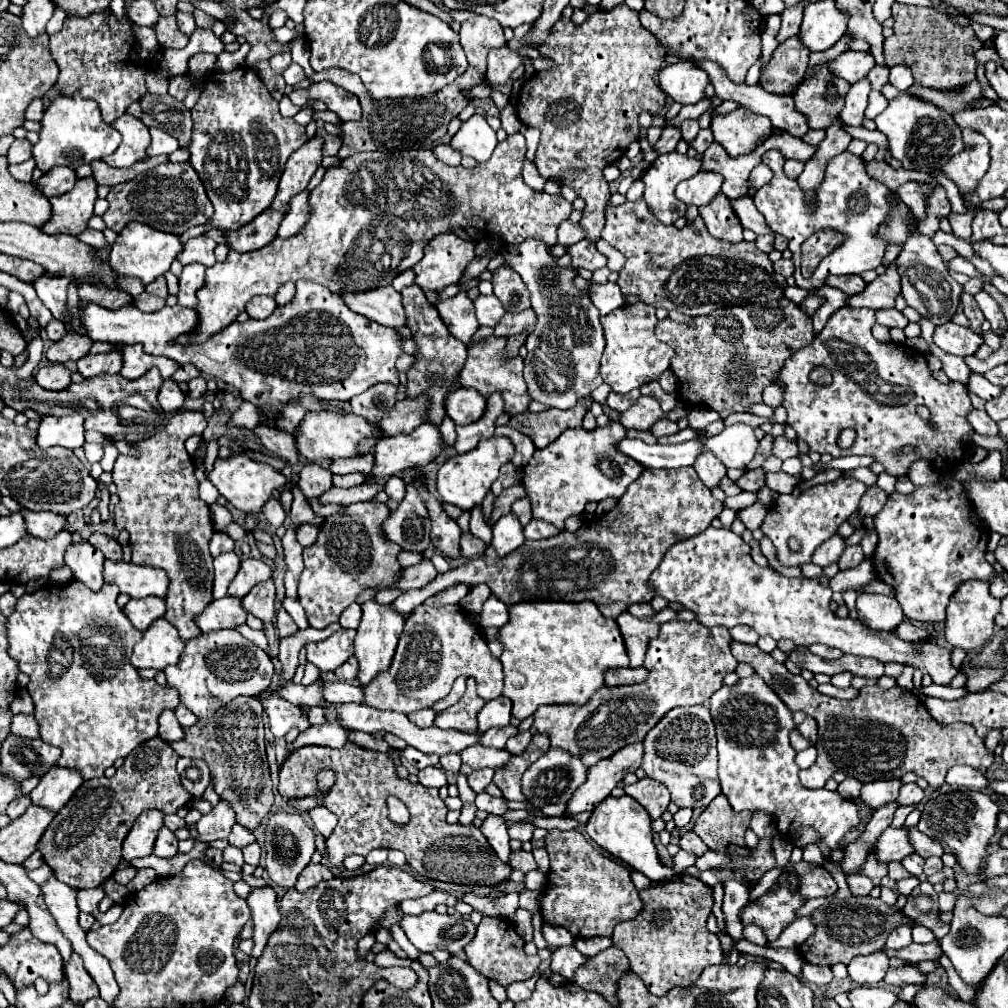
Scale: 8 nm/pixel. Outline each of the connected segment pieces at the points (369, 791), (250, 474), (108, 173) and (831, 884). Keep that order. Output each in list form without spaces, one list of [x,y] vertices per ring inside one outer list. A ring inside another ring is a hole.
[[[345,743],[345,749],[341,749],[341,751],[333,751],[331,747],[317,747],[317,745],[301,747],[301,749],[293,751],[285,759],[285,763],[281,765],[277,791],[281,793],[281,797],[287,797],[287,799],[299,799],[299,797],[315,795],[315,791],[317,791],[317,773],[321,769],[333,769],[337,773],[337,781],[335,781],[333,789],[327,795],[323,795],[323,805],[329,811],[333,811],[337,815],[337,819],[339,819],[333,835],[327,839],[329,861],[335,867],[343,867],[345,855],[357,853],[357,855],[365,857],[369,851],[373,851],[377,847],[383,847],[383,849],[403,851],[405,857],[407,857],[407,863],[411,865],[411,869],[415,873],[419,873],[421,877],[427,877],[427,879],[445,881],[445,883],[459,883],[459,885],[479,885],[479,887],[481,885],[493,887],[493,885],[499,885],[499,883],[509,879],[511,867],[507,863],[501,863],[501,859],[497,859],[497,855],[493,855],[493,849],[489,847],[485,835],[475,825],[461,825],[461,823],[449,825],[445,821],[447,807],[445,807],[443,799],[439,797],[439,791],[423,787],[421,783],[413,785],[407,779],[401,779],[397,775],[395,763],[391,761],[391,757],[387,753],[369,751],[369,749],[357,747],[353,743]],[[389,795],[395,795],[397,799],[401,799],[407,805],[407,809],[411,813],[411,821],[405,827],[399,827],[399,825],[389,821],[387,805],[385,805]]]
[[[235,453],[227,459],[217,457],[213,463],[213,469],[207,473],[207,477],[231,505],[235,505],[243,513],[253,513],[253,515],[259,515],[265,501],[273,495],[273,489],[281,489],[285,483],[285,477],[281,473],[277,473],[271,465],[253,461],[247,453]]]
[[[147,157],[145,161],[135,163],[133,167],[127,167],[127,169],[115,169],[103,161],[93,161],[91,169],[93,169],[93,179],[97,181],[97,185],[113,187],[113,185],[119,185],[119,183],[125,183],[125,181],[137,177],[139,173],[145,173],[147,169],[155,167],[157,163],[165,163],[165,161],[167,161],[167,157]]]
[[[800,861],[795,865],[795,869],[799,875],[799,895],[805,901],[813,897],[831,897],[837,893],[839,887],[835,879],[823,867]]]

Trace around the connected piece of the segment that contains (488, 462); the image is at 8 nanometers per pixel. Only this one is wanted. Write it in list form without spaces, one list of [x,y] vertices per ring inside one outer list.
[[[493,437],[493,439],[481,439],[479,447],[475,447],[469,453],[463,455],[453,455],[449,457],[439,473],[437,473],[437,491],[441,495],[441,499],[445,503],[457,505],[463,511],[469,511],[473,505],[481,503],[487,495],[487,491],[491,489],[493,481],[499,475],[501,465],[505,465],[509,461],[509,457],[513,455],[513,443],[509,437]]]

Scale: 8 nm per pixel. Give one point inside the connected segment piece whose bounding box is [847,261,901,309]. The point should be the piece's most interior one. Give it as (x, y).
(880, 294)

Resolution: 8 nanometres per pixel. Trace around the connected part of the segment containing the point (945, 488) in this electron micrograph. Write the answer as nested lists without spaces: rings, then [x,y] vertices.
[[[951,473],[943,475],[941,481],[943,481],[941,485],[933,485],[933,483],[919,485],[909,495],[891,493],[885,507],[873,517],[875,531],[879,535],[879,543],[871,559],[877,579],[893,587],[895,599],[901,605],[905,617],[909,617],[911,621],[921,621],[921,623],[945,621],[947,603],[959,583],[969,581],[969,579],[989,581],[993,575],[993,567],[985,561],[987,539],[991,533],[989,527],[985,527],[985,523],[979,519],[975,507],[965,495],[963,483],[955,481]]]

